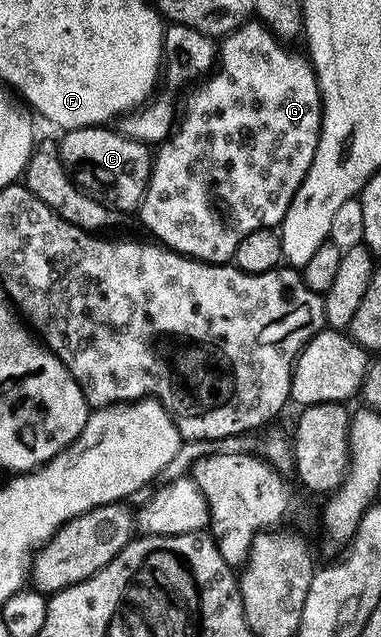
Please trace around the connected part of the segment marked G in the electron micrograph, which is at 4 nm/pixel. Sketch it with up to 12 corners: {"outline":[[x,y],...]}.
{"outline":[[247,21],[152,155],[143,225],[225,264],[316,157],[318,75]]}

